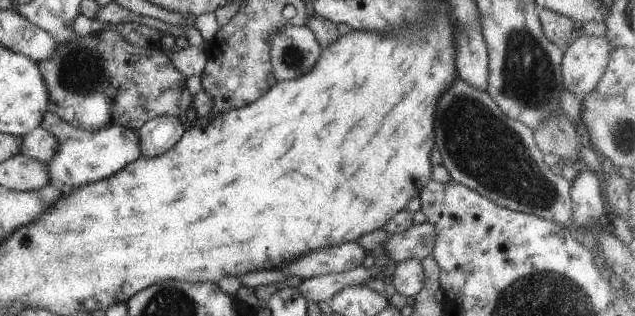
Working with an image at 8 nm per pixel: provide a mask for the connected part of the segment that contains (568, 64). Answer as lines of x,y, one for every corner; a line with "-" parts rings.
578,37
564,49
563,85
581,98
597,87
609,63
613,48
607,37

